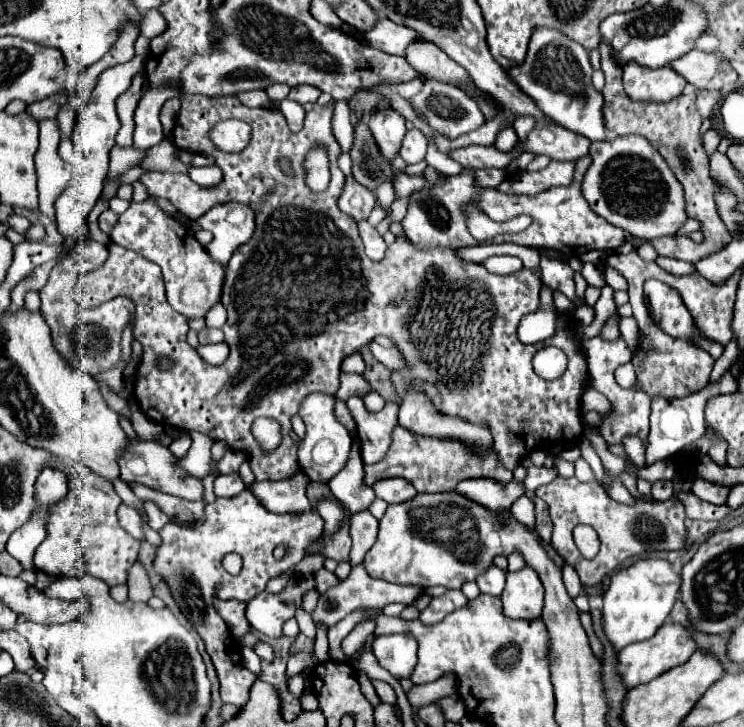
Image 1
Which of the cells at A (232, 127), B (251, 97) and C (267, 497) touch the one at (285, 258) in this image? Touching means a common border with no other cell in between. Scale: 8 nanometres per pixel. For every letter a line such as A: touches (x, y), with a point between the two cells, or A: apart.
A: touches (225, 119)
B: touches (250, 107)
C: touches (277, 479)

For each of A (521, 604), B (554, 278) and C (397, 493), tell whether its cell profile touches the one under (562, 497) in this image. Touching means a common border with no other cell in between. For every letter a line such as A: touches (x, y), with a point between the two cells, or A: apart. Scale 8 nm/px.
A: apart
B: apart
C: apart

